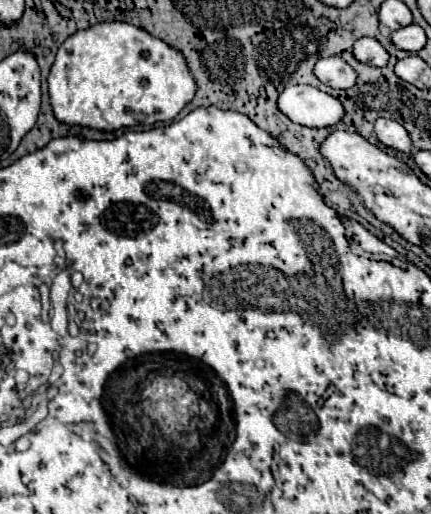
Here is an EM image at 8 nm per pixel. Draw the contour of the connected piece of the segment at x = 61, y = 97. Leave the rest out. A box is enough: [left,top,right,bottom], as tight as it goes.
[49,22,197,132]

